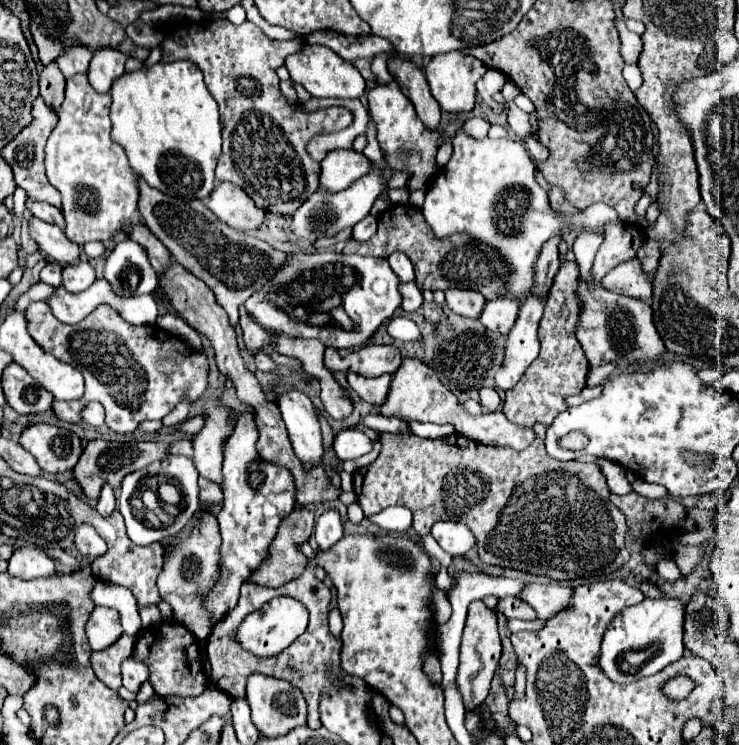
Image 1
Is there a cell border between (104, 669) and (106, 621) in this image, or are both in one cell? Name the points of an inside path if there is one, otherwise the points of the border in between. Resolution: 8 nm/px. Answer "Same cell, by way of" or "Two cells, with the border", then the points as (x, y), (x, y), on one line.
Two cells, with the border (92, 651), (106, 649), (107, 647), (109, 647), (109, 645), (112, 645), (124, 632)

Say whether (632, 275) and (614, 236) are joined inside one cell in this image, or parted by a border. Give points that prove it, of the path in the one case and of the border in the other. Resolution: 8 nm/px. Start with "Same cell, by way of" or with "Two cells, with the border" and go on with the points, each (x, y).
Two cells, with the border (600, 284), (603, 277), (611, 269), (614, 269), (622, 262), (636, 258)

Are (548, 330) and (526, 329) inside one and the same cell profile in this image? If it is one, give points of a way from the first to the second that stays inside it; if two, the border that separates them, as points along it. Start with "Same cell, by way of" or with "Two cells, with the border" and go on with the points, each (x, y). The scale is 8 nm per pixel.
Two cells, with the border (505, 391), (512, 389), (521, 380), (523, 373), (525, 373), (529, 365), (539, 354), (540, 343), (537, 331), (546, 307), (547, 295)

